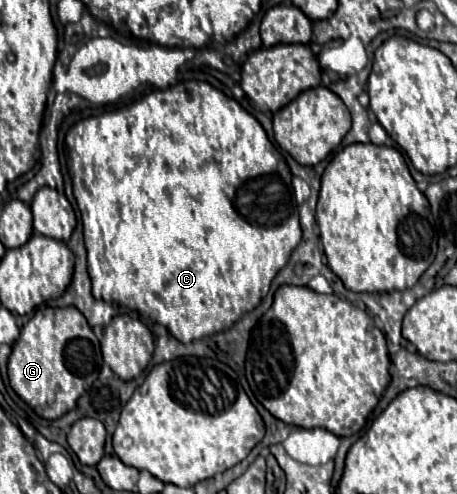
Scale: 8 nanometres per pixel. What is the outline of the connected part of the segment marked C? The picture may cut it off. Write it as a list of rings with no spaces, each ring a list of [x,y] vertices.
[[[179,82],[167,90],[155,90],[141,98],[139,102],[121,108],[117,112],[85,118],[71,126],[65,144],[71,152],[71,178],[73,194],[81,212],[85,248],[87,248],[87,268],[93,280],[93,294],[97,300],[117,302],[139,314],[145,314],[157,324],[163,324],[179,342],[189,344],[203,336],[211,336],[231,328],[243,314],[255,310],[263,296],[269,292],[269,284],[275,274],[289,262],[291,252],[301,240],[299,210],[293,202],[291,172],[285,162],[281,164],[281,154],[269,142],[263,126],[247,114],[235,100],[227,98],[223,92],[215,90],[207,82]]]

